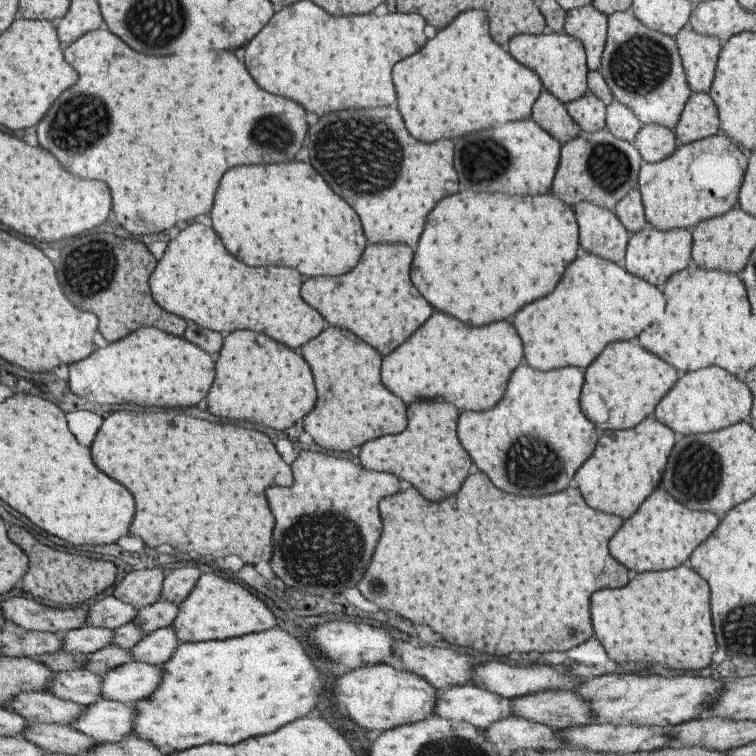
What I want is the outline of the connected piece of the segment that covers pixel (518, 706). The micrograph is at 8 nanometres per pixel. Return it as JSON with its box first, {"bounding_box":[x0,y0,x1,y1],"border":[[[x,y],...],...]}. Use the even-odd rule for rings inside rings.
{"bounding_box":[512,690,595,731],"border":[[[574,690],[543,691],[513,701],[512,715],[558,731],[592,724],[595,718],[589,702]]]}

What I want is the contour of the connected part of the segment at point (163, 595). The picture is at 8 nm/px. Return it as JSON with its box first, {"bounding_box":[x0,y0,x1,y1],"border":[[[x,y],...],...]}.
{"bounding_box":[159,566,202,605],"border":[[[194,566],[170,570],[164,578],[159,600],[166,600],[177,605],[182,604],[192,592],[192,588],[196,586],[201,574],[202,572]]]}

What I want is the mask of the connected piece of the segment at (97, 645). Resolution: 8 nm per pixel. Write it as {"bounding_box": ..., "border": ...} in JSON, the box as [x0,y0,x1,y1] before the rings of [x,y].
{"bounding_box":[61,624,115,654],"border":[[[85,624],[83,627],[68,630],[61,634],[64,652],[91,654],[112,643],[115,631],[109,628]]]}

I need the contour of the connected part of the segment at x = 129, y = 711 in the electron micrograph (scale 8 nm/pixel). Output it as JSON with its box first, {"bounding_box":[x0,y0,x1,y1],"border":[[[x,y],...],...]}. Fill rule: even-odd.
{"bounding_box":[68,699,136,742],"border":[[[100,699],[90,706],[84,706],[84,708],[86,708],[86,712],[82,716],[78,716],[68,726],[76,728],[78,732],[83,732],[86,736],[91,736],[96,742],[120,742],[134,732],[136,707],[131,703]]]}

